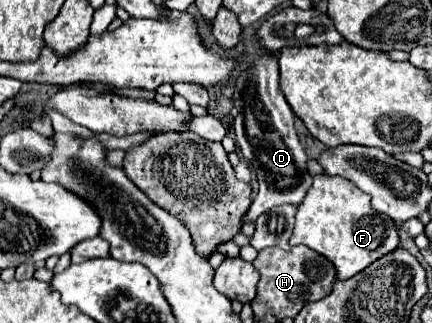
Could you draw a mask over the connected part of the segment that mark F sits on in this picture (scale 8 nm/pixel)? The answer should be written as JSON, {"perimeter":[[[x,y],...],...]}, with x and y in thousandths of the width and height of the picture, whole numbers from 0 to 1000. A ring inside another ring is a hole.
{"perimeter":[[[727,542],[713,610],[690,635],[681,728],[671,759],[708,759],[750,789],[778,827],[778,858],[810,864],[870,802],[907,783],[921,759],[921,715],[898,666],[861,659],[852,604],[833,598],[810,560],[764,542]]]}

